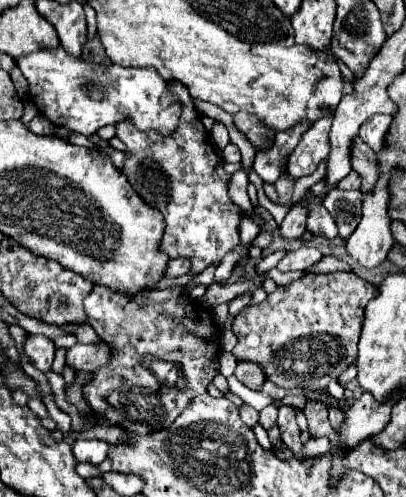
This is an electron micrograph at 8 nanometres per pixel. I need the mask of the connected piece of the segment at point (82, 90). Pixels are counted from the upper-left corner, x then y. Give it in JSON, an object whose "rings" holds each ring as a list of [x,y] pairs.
{"rings":[[[62,47],[42,49],[38,53],[18,57],[16,65],[30,83],[30,97],[32,97],[34,105],[38,107],[40,115],[44,115],[54,125],[62,125],[70,131],[76,131],[82,135],[92,135],[100,127],[104,127],[108,123],[118,123],[122,119],[130,119],[138,129],[156,129],[160,133],[174,133],[174,129],[178,125],[180,101],[168,91],[166,81],[154,69],[110,65],[110,67],[106,67],[106,73],[104,73],[100,67],[94,67],[82,59],[70,57]]]}

